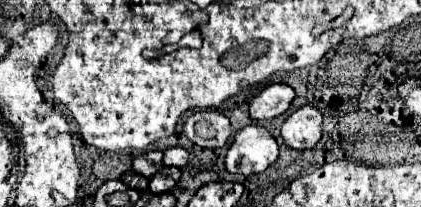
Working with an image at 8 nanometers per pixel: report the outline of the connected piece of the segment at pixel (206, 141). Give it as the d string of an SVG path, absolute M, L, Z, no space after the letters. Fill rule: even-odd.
M196 112L184 124L184 134L202 148L222 148L230 140L230 120L220 112Z

